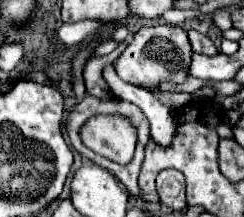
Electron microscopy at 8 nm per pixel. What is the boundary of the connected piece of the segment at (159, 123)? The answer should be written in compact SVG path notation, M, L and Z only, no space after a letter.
M112 64L104 68L102 72L104 80L108 82L110 90L114 96L118 96L120 100L126 100L126 102L132 102L136 104L144 116L150 120L150 132L152 132L152 138L158 142L158 144L168 144L172 142L172 132L174 132L174 122L176 122L176 114L162 106L150 90L144 90L144 88L136 88L132 84L126 84L124 80L120 80L116 76L116 72L112 72Z

